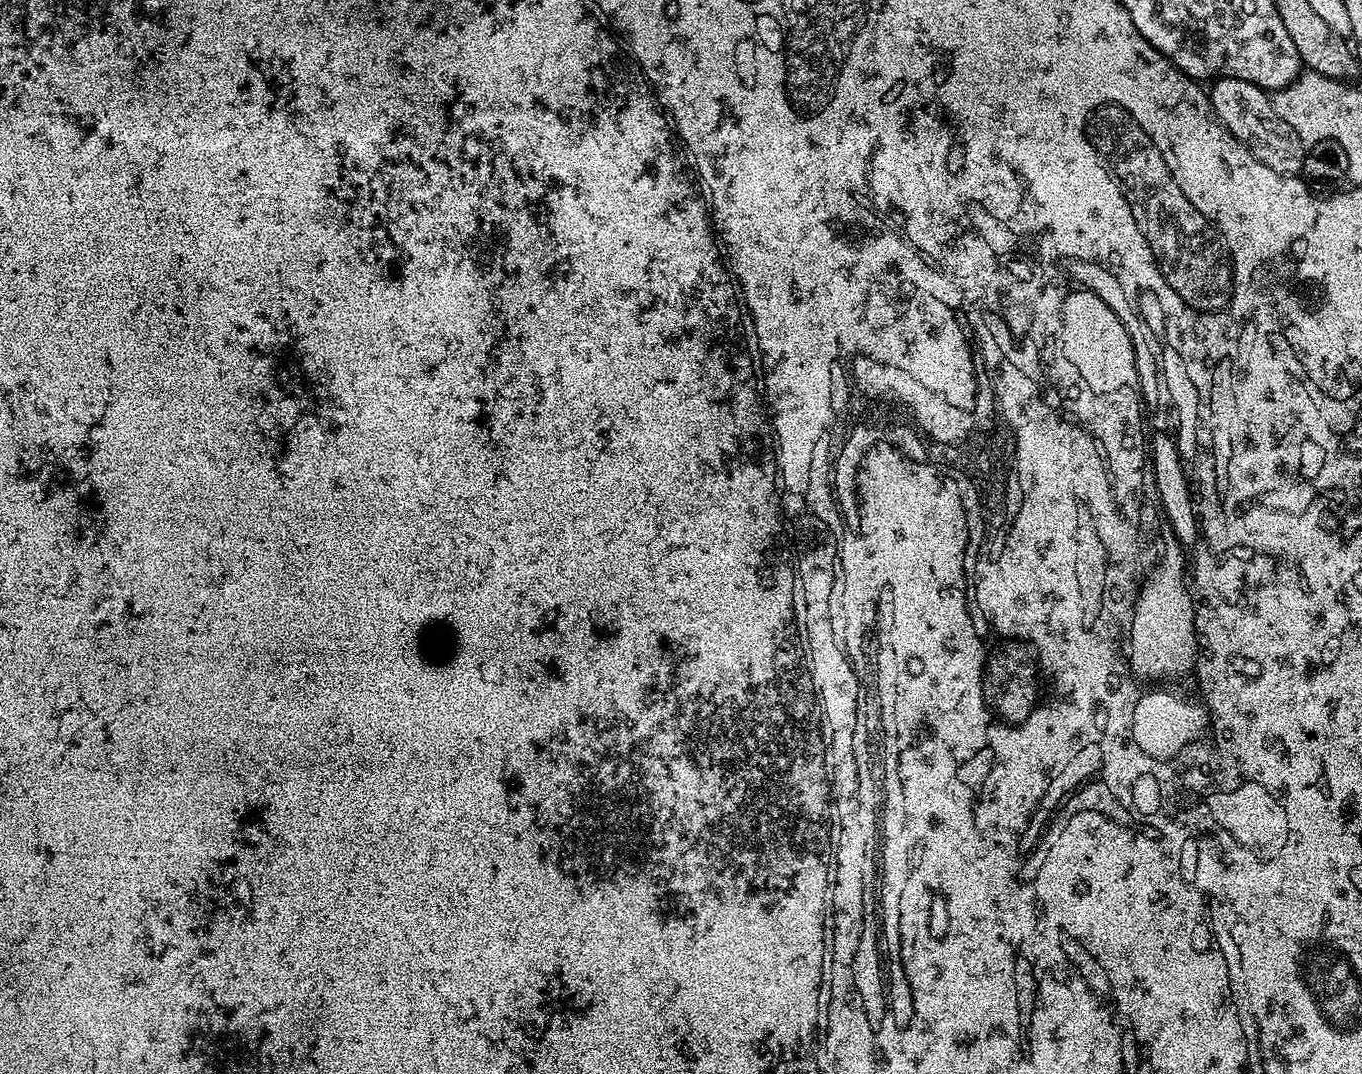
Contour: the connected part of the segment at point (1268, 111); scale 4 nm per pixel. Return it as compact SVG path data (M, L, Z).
M1229 76L1219 77L1212 86L1210 103L1216 119L1227 126L1238 142L1250 149L1258 162L1283 176L1303 173L1306 145L1294 130L1290 130L1290 126L1286 126L1286 122L1282 122L1282 118L1278 118L1278 114L1274 114L1271 95L1265 89Z

